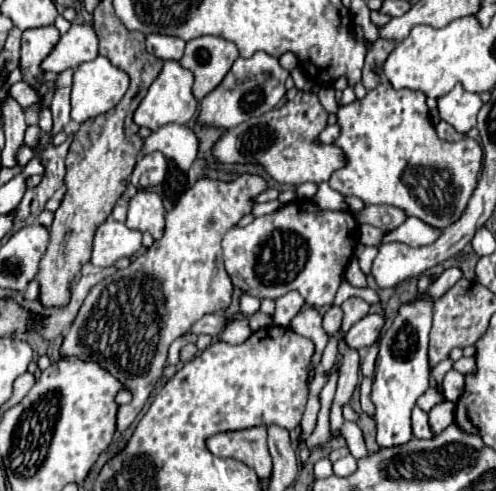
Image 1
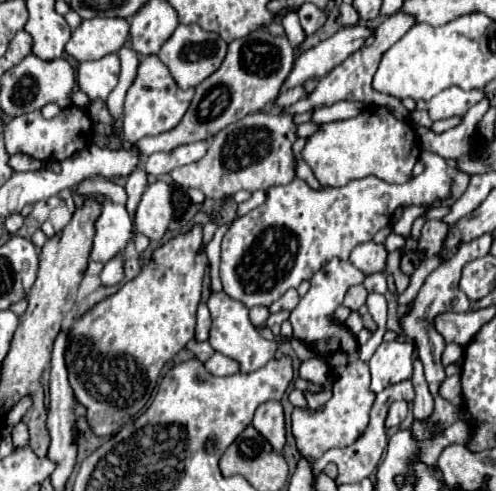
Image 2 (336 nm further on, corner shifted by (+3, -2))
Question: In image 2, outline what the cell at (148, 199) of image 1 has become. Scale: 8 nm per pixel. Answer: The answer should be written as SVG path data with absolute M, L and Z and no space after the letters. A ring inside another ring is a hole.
M165 181L149 185L135 211L135 231L147 235L151 241L161 241L173 218L171 193Z

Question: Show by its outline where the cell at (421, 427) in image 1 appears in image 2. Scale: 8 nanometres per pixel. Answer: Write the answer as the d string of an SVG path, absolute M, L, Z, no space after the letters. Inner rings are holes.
M395 401L391 405L391 409L389 409L389 415L387 415L385 425L387 427L399 427L405 417L407 417L407 401Z

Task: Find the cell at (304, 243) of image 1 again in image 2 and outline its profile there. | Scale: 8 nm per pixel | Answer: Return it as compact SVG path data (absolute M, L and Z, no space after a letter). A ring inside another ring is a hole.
M429 153L429 157L427 155L423 157L423 161L425 161L425 171L403 185L393 185L377 177L365 177L365 179L349 181L345 187L339 189L325 187L323 191L313 191L311 187L307 187L303 179L293 179L289 185L271 187L267 191L267 201L261 207L249 211L247 215L237 217L223 237L221 243L223 291L231 299L241 301L247 309L255 305L269 307L287 289L299 287L301 281L309 281L329 259L333 257L349 259L355 245L371 241L379 229L391 223L391 217L399 205L409 207L409 205L431 203L435 199L447 197L451 191L451 175L447 173L445 159L435 153Z

